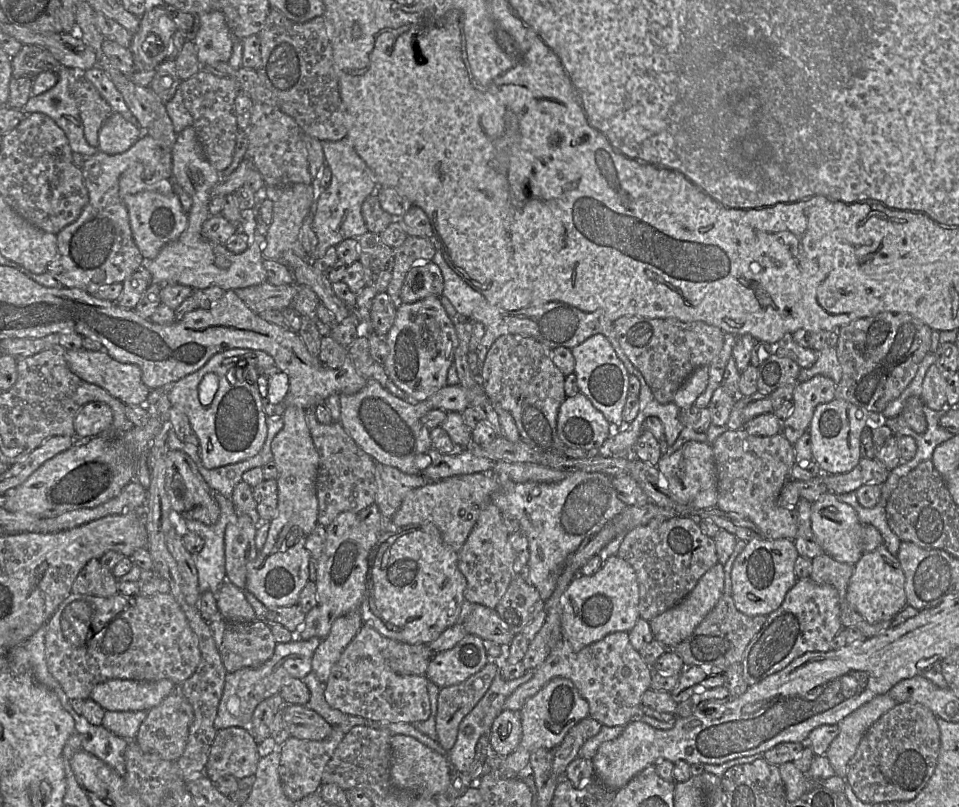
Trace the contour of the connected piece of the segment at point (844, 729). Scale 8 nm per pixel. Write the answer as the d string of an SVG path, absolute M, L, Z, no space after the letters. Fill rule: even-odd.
M888 693L877 695L838 724L839 733L825 753L836 775L845 778L848 763L864 734L875 721L896 705L897 702Z

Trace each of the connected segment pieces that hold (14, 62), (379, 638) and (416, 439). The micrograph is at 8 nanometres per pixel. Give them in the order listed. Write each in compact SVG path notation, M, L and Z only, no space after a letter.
M23 45L11 58L12 78L29 77L34 79L46 71L58 73L62 65L46 49L36 45Z
M364 623L355 638L344 650L338 662L334 665L326 683L324 696L330 707L344 714L360 716L373 721L390 723L414 723L425 721L430 715L430 699L426 675L400 675L394 673L386 664L383 650L391 642L398 642L383 636L375 628Z
M368 379L359 392L340 395L340 423L376 463L395 467L405 474L419 475L416 459L432 448L430 430L422 424L421 418L434 409L462 413L469 406L467 391L461 385L446 385L428 399L412 404L394 396L378 381Z

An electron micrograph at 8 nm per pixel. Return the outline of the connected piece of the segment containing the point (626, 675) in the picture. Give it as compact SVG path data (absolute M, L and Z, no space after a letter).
M616 631L593 642L580 651L575 651L570 642L564 638L551 650L547 658L535 669L533 677L525 684L519 686L504 702L503 709L519 712L524 704L536 695L549 681L561 677L569 679L578 689L580 695L589 704L589 716L607 727L625 727L634 719L640 719L640 710L643 694L650 689L653 669L636 650L626 631Z

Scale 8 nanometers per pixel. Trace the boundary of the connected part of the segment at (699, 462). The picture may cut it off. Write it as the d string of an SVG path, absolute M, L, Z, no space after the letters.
M688 441L669 455L662 455L658 464L662 478L675 500L696 509L717 505L717 471L712 446L707 442Z

